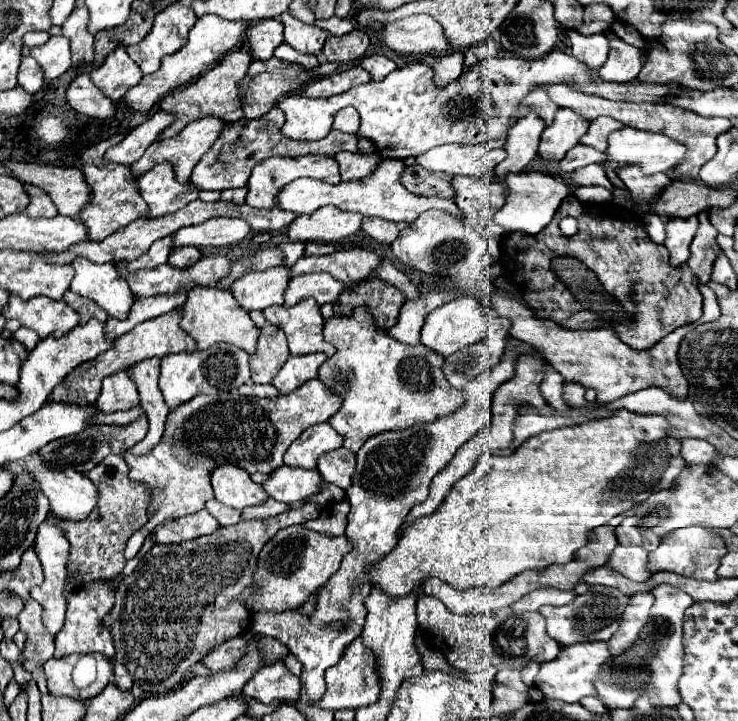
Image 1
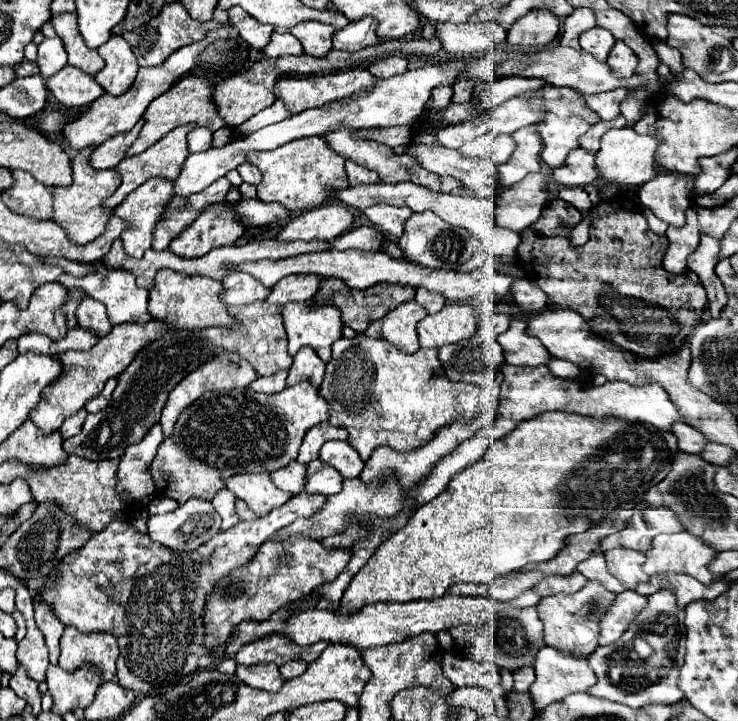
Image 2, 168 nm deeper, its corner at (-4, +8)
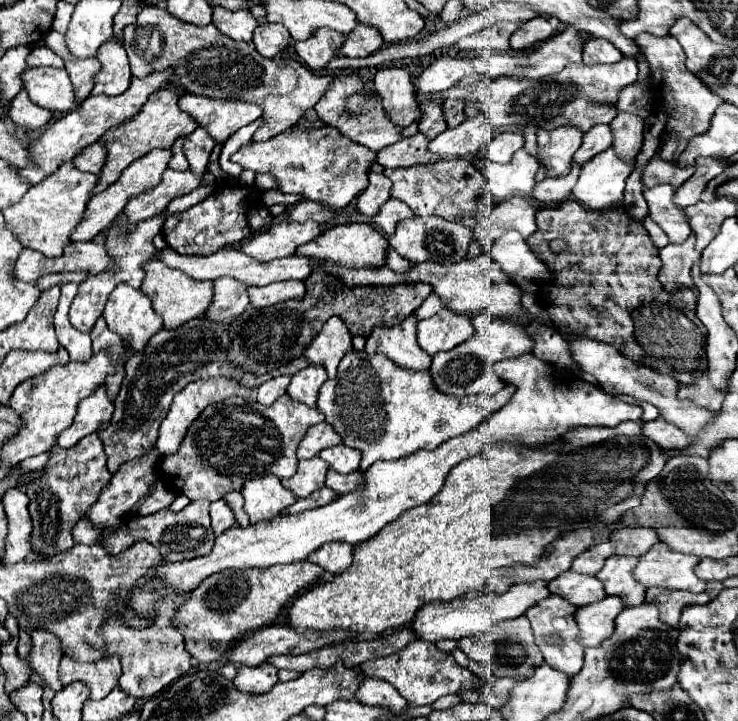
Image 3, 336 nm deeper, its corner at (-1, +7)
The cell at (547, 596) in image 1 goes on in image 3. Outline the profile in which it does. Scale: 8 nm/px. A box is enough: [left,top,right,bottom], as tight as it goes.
[548,571,606,607]

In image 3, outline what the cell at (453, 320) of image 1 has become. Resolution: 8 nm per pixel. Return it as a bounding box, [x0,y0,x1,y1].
[418,309,474,353]

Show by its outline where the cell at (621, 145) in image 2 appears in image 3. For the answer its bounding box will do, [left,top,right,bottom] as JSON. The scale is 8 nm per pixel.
[572,149,632,211]

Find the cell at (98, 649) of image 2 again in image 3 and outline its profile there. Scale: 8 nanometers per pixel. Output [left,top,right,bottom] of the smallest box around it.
[60,657,122,699]

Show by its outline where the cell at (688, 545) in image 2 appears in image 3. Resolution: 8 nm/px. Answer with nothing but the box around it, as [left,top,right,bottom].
[634,541,706,593]

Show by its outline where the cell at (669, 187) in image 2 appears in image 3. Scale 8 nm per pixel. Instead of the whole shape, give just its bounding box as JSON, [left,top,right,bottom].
[644,185,692,243]

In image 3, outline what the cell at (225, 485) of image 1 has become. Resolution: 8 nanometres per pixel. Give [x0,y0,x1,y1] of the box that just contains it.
[242,475,296,523]

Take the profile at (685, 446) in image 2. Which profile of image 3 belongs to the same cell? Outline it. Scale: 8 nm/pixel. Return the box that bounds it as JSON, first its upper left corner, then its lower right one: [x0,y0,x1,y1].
[642,417,690,451]

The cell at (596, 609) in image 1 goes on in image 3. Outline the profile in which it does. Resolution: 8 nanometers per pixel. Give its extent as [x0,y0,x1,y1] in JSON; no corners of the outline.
[524,595,584,675]

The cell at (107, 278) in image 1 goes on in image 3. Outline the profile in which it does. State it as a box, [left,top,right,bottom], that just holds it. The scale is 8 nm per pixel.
[104,283,164,353]

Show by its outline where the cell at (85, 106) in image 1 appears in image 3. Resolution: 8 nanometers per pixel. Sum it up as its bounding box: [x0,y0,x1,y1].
[22,69,76,111]

